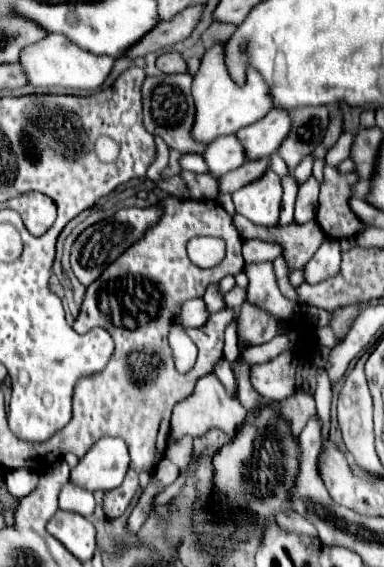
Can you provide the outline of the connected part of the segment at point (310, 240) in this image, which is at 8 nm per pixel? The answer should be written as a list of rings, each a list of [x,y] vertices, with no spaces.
[[[236,213],[232,221],[242,239],[260,239],[280,245],[282,257],[290,271],[302,269],[326,239],[322,227],[318,227],[314,219],[302,225],[294,221],[286,227],[258,227]]]

